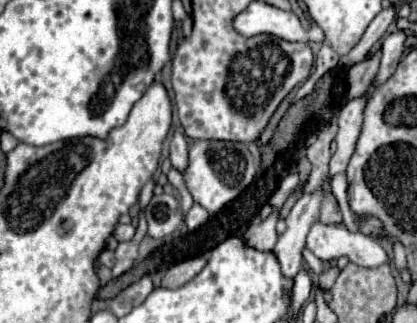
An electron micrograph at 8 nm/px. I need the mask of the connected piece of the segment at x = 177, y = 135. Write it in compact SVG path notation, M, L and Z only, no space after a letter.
M178 129L172 133L172 141L170 141L170 161L178 171L184 171L186 161L188 161L188 143L184 133L180 133Z

